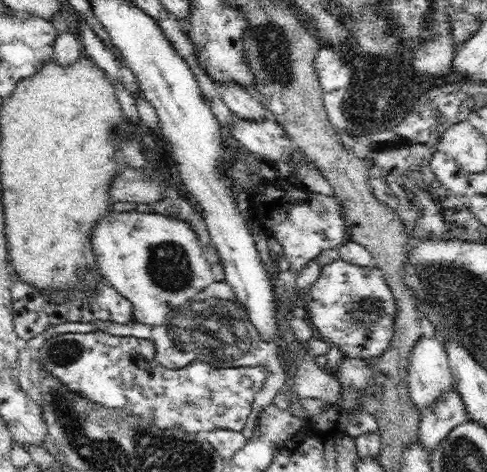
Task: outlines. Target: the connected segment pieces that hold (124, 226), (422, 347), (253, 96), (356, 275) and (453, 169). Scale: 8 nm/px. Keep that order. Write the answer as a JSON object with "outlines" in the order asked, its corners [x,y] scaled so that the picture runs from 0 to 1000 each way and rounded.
{"outlines":[[[[226,447],[218,460],[205,460],[187,492],[187,534],[199,555],[199,576],[271,642],[275,678],[308,693],[331,689],[357,655],[441,595],[394,477],[320,449]]],[[[895,714],[860,716],[846,735],[838,767],[842,850],[862,871],[924,831],[930,794],[914,731]]],[[[460,176],[454,182],[458,214],[478,244],[497,252],[534,254],[554,244],[540,227],[532,199],[522,189],[505,189],[485,176]]],[[[686,551],[665,559],[653,593],[622,623],[616,640],[630,657],[628,676],[647,691],[657,708],[680,729],[690,729],[706,758],[743,758],[758,765],[780,756],[797,737],[807,714],[809,672],[813,669],[813,633],[797,606],[784,574],[768,564],[731,564],[708,551]]],[[[895,320],[887,339],[889,367],[908,388],[910,398],[920,400],[932,413],[949,417],[957,403],[965,398],[965,373],[957,360],[947,358],[932,337],[914,322]]]]}

